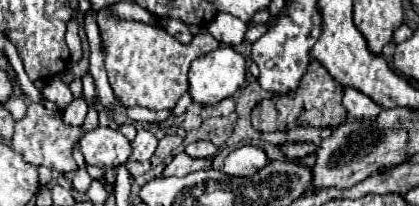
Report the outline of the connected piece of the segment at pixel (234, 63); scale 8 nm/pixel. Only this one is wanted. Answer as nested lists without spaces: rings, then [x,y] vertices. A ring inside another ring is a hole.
[[[219,47],[197,57],[189,67],[189,95],[195,103],[215,105],[243,85],[247,73],[245,59],[231,47]]]

